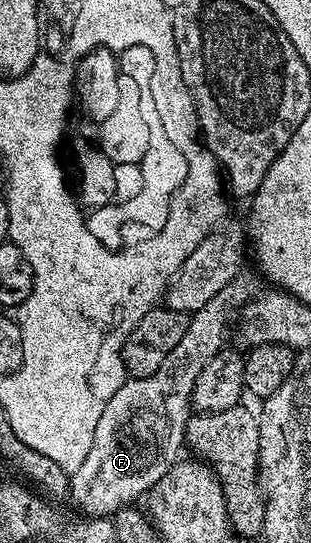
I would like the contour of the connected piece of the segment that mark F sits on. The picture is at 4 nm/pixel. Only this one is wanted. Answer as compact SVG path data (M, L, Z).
M241 277L234 279L231 285L227 285L227 289L211 297L211 301L203 305L203 309L192 312L182 340L167 353L166 360L159 365L155 373L143 378L128 378L124 385L115 391L111 400L107 401L95 427L91 450L87 453L83 465L72 472L69 479L70 502L79 506L82 514L92 518L115 515L120 508L134 504L137 498L148 494L176 463L180 456L179 451L184 448L186 423L191 414L193 391L195 380L199 377L199 369L203 369L203 365L207 365L207 361L211 361L211 357L215 357L215 353L219 353L226 346L225 326L229 323L229 314L248 304L254 294L252 285L244 283L243 280Z

